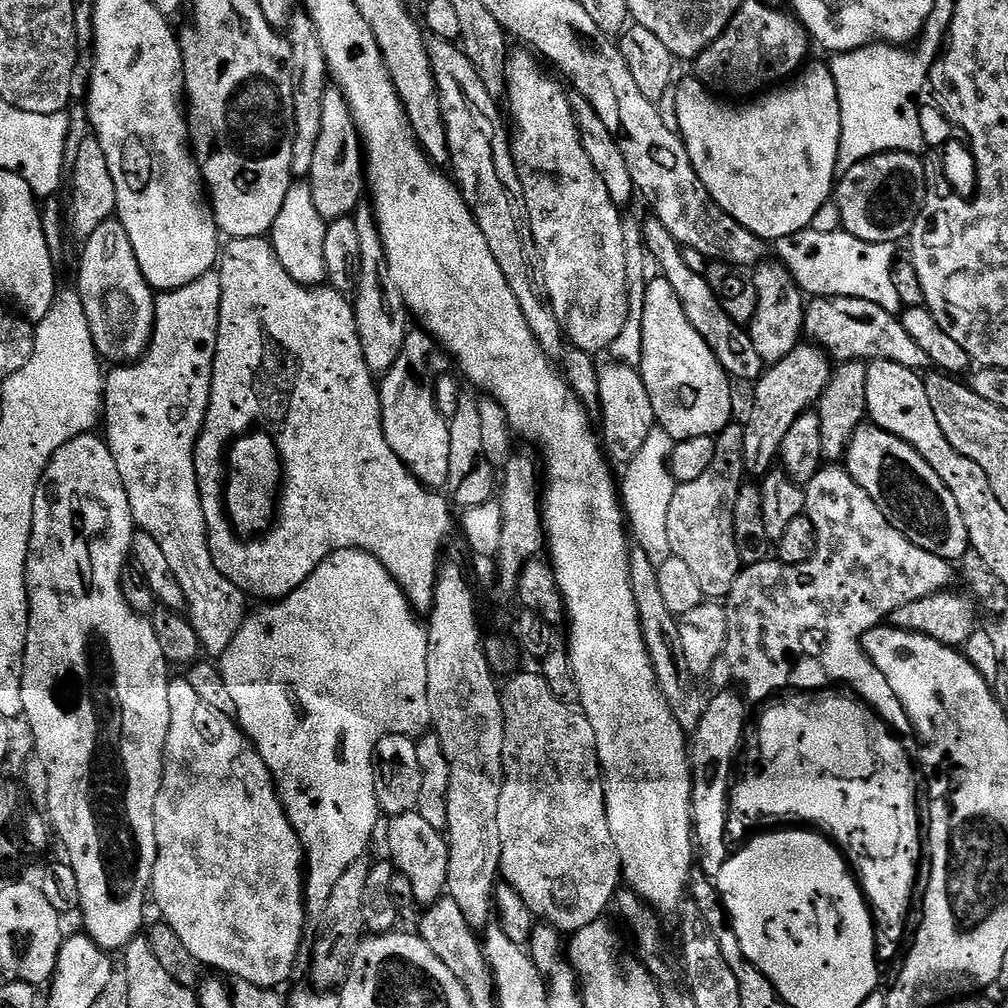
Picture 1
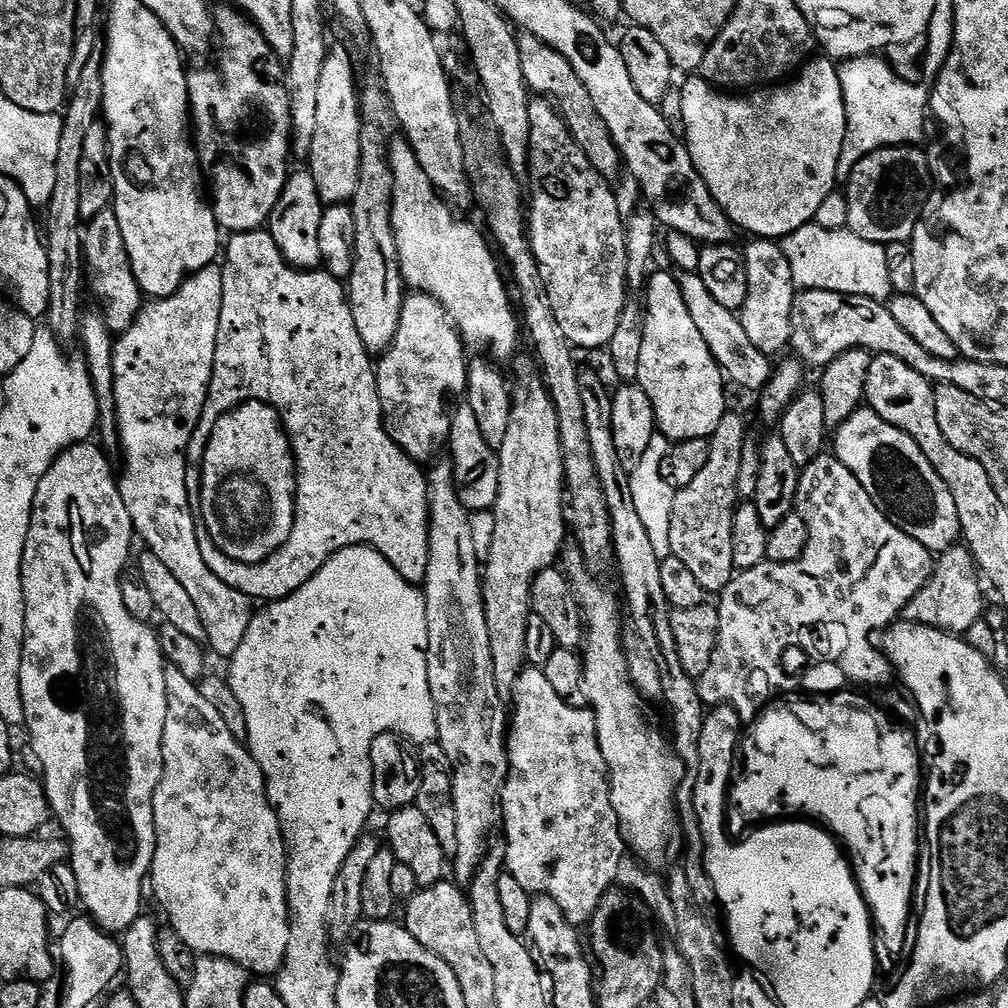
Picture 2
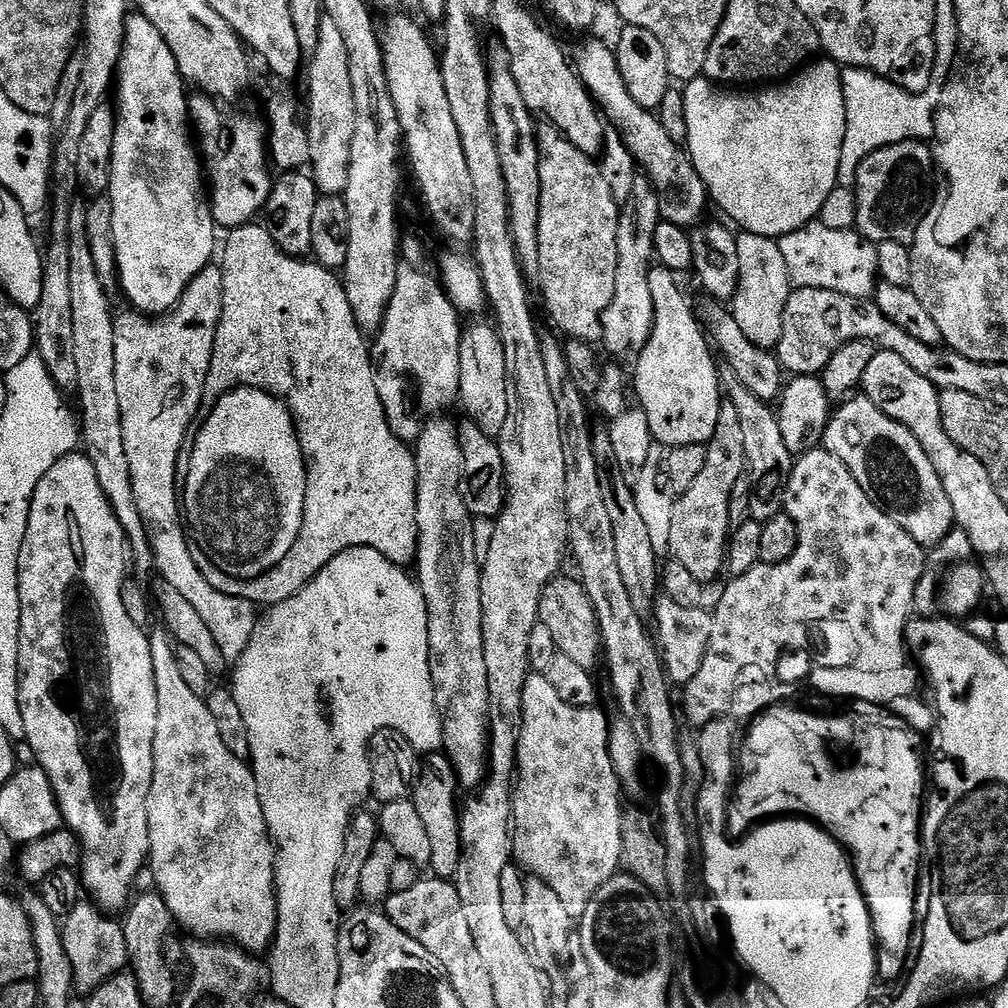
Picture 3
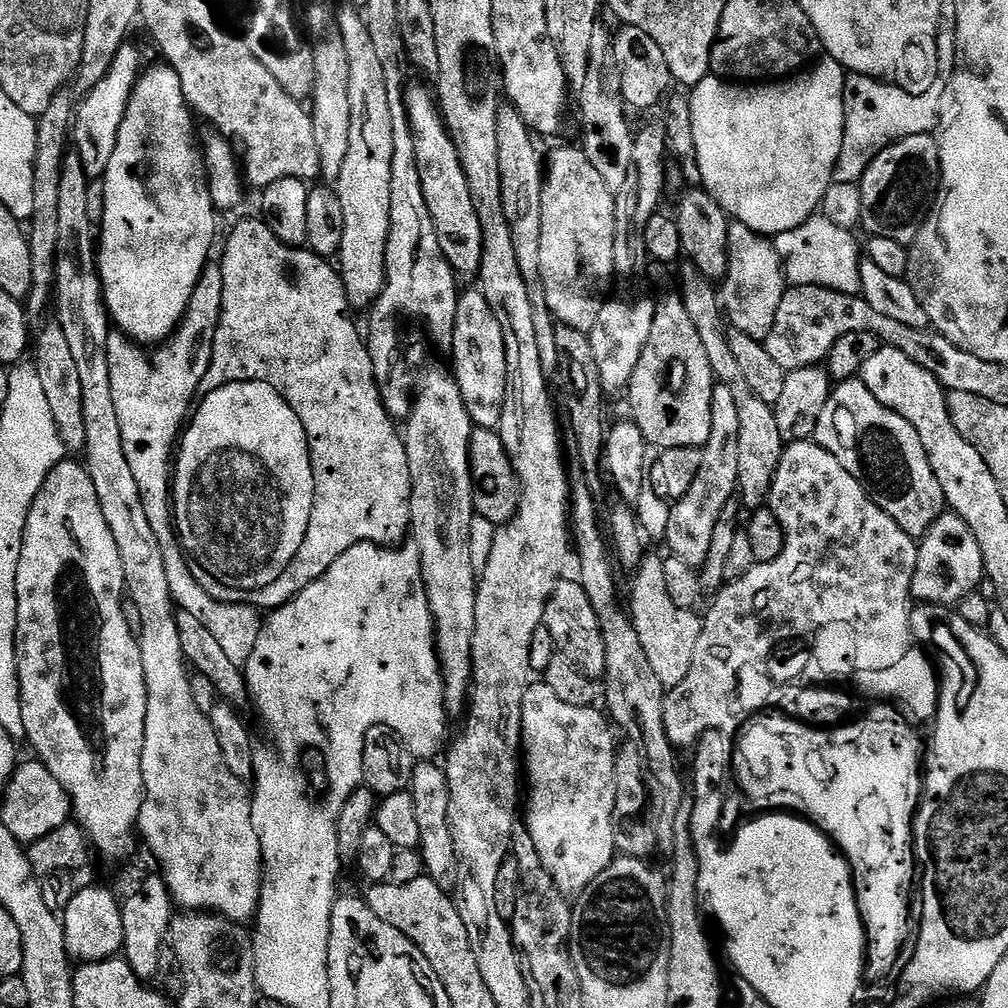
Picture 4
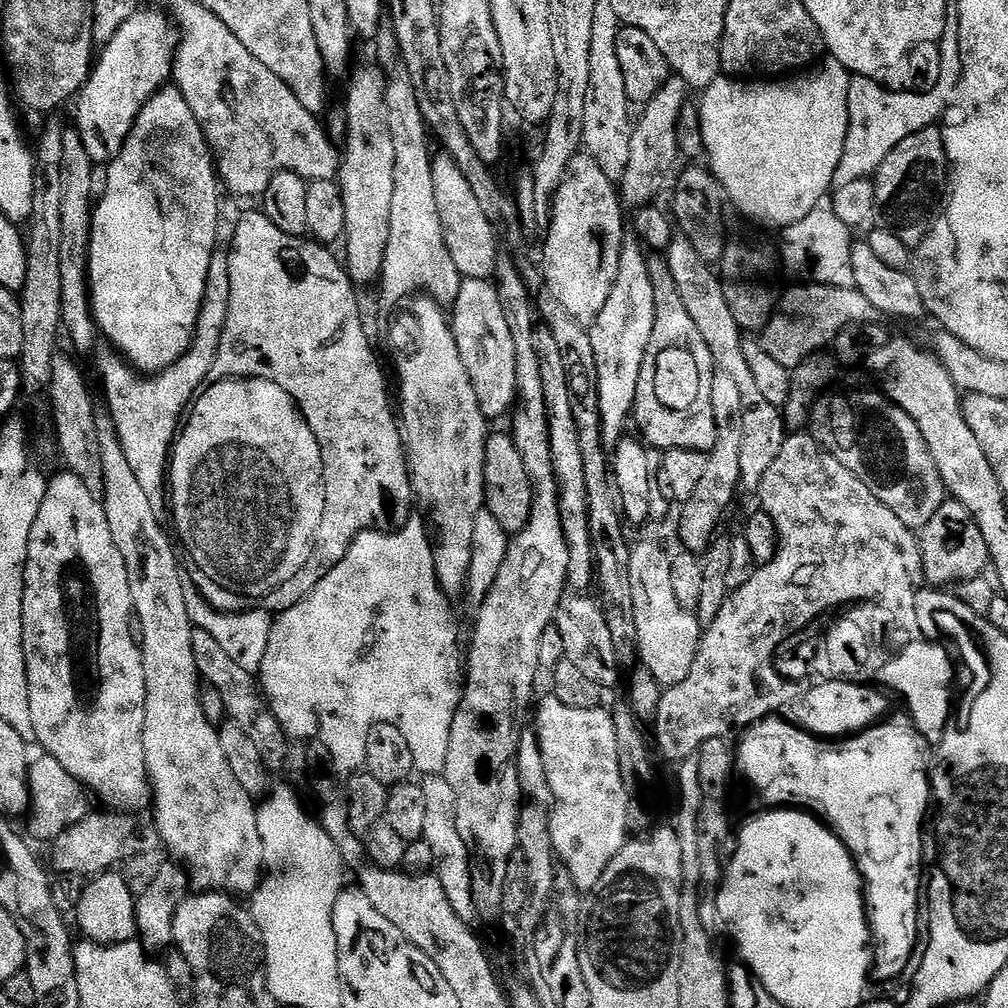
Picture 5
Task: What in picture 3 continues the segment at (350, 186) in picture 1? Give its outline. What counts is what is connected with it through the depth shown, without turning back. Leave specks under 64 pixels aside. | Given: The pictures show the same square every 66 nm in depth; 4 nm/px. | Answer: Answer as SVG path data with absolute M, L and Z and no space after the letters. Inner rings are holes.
M325 15L318 46L311 49L312 61L307 61L308 120L312 158L310 175L320 196L343 197L346 182L350 182L350 146L354 142L354 86L350 82L350 58L338 22Z

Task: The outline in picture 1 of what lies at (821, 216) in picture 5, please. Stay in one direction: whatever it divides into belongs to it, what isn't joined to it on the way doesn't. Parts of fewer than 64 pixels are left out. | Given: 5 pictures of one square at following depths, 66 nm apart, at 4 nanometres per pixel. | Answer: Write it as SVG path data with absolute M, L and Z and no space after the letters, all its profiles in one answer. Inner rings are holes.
M807 228L775 241L774 248L778 252L776 254L780 262L791 270L792 277L805 295L814 298L817 296L862 298L876 306L882 306L882 310L887 312L896 314L901 311L902 305L898 289L894 286L892 273L894 260L893 257L884 256L886 246L882 243L862 242L860 238L854 238L849 232L843 230L834 234L825 234Z

